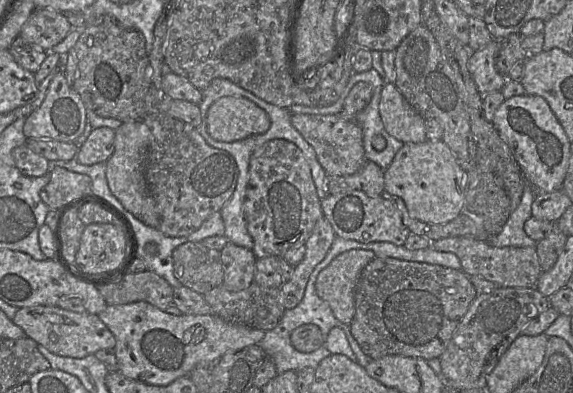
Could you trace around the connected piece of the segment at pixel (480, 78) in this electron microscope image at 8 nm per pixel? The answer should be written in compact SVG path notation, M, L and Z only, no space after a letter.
M492 40L478 51L471 52L467 62L478 91L486 95L493 91L501 91L508 78L503 77L495 67L498 51L498 40Z

